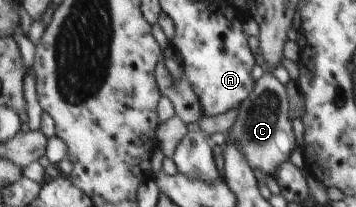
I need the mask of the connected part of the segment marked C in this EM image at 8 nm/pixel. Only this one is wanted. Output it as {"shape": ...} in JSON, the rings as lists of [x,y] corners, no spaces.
{"shape":[[[264,73],[256,81],[249,97],[239,104],[237,118],[225,134],[227,139],[238,146],[252,170],[259,169],[273,177],[278,167],[287,162],[291,152],[299,147],[291,120],[286,87],[273,74]]]}

